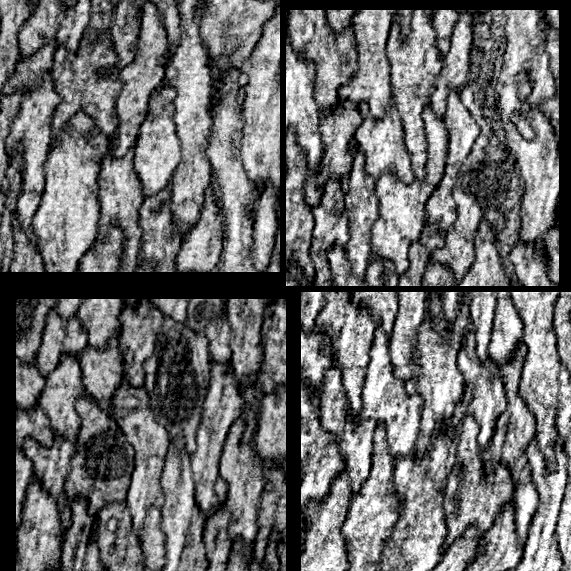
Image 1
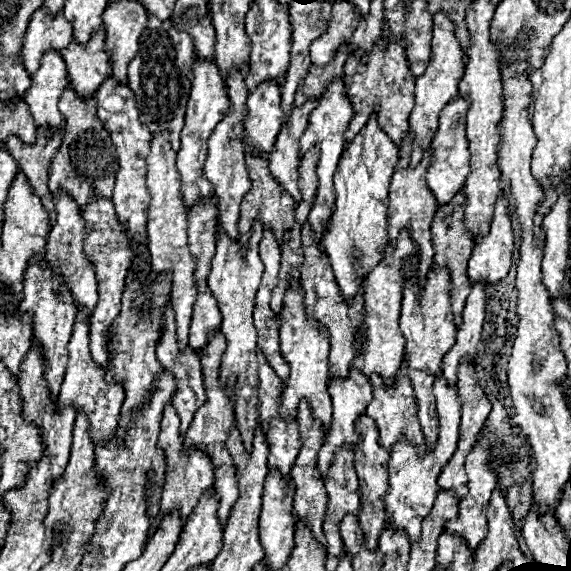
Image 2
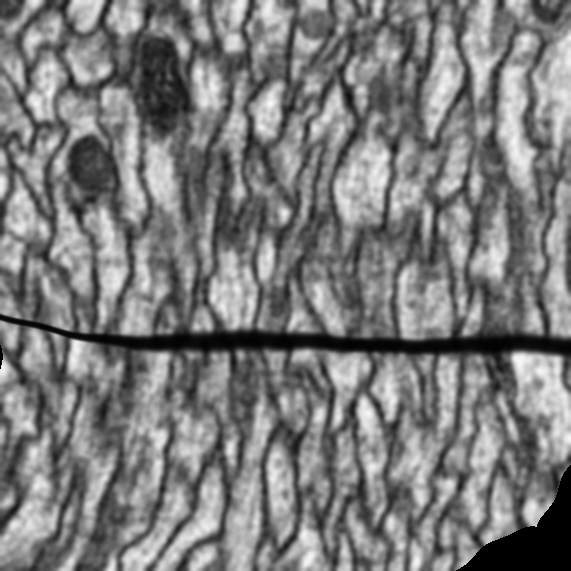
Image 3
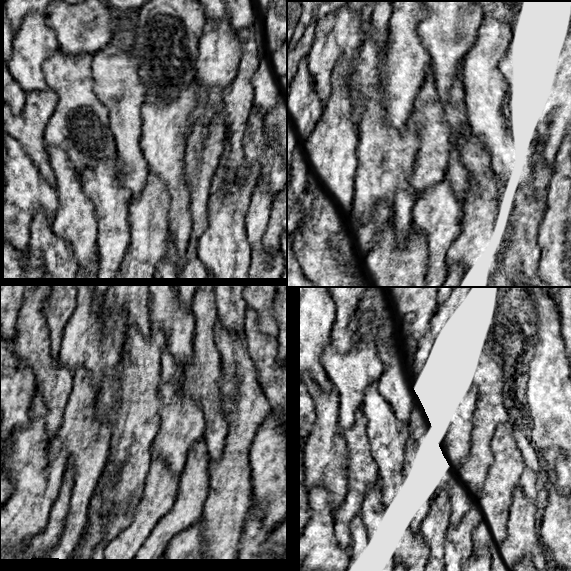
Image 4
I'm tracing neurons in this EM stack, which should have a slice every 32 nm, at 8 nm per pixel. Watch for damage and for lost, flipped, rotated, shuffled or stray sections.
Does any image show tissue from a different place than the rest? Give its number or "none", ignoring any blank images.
none

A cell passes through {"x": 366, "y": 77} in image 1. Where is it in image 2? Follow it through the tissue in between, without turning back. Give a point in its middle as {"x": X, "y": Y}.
{"x": 385, "y": 347}

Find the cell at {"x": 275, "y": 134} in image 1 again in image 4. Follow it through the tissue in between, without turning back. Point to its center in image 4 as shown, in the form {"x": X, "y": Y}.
{"x": 567, "y": 97}

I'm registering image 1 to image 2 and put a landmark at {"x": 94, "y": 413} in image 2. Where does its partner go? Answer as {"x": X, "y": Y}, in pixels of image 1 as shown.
{"x": 395, "y": 419}

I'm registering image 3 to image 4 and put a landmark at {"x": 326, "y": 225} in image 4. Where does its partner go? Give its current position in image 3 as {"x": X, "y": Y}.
{"x": 329, "y": 253}

